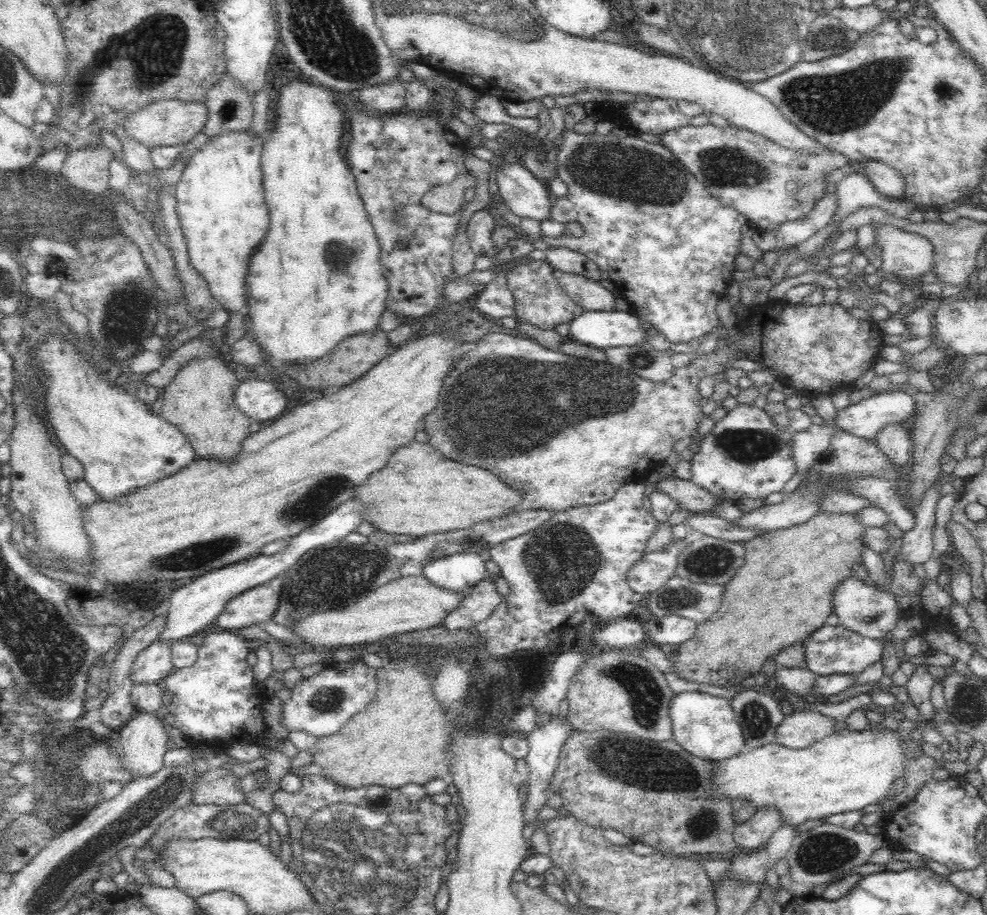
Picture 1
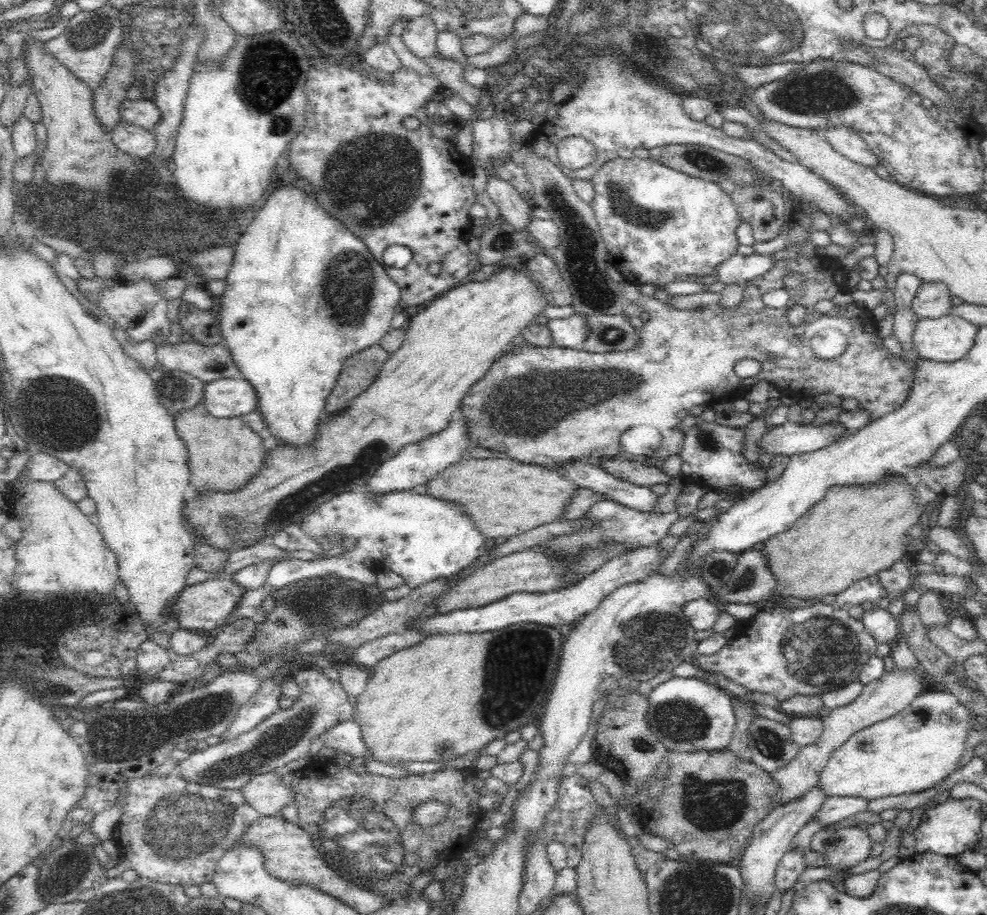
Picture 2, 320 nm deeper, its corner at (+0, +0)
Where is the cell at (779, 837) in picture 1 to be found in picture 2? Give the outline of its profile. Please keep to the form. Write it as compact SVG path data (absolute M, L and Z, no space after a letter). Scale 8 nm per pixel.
M832 796L824 801L822 808L815 814L815 818L824 827L845 818L854 818L858 812L869 810L868 799L858 796Z

